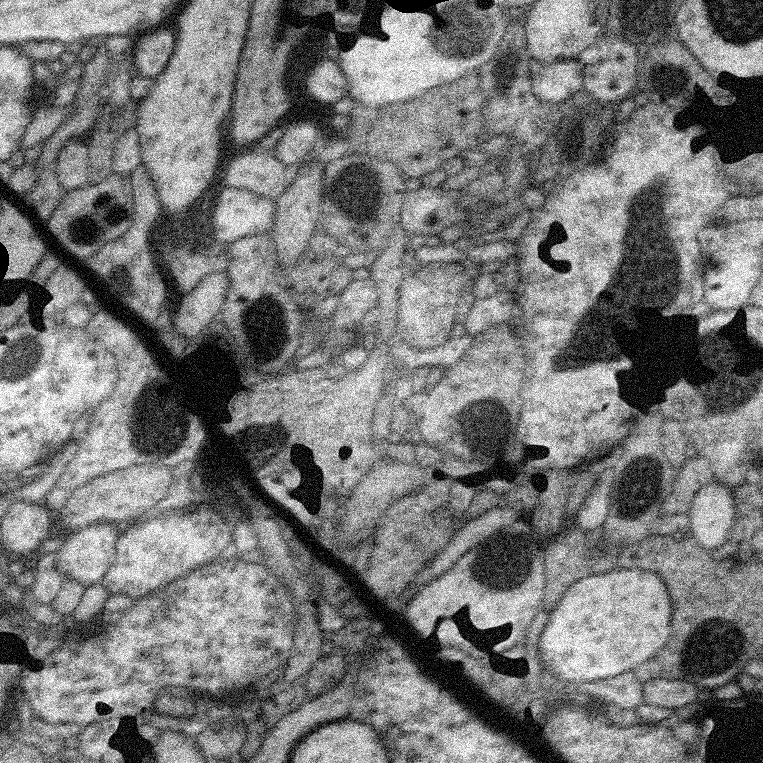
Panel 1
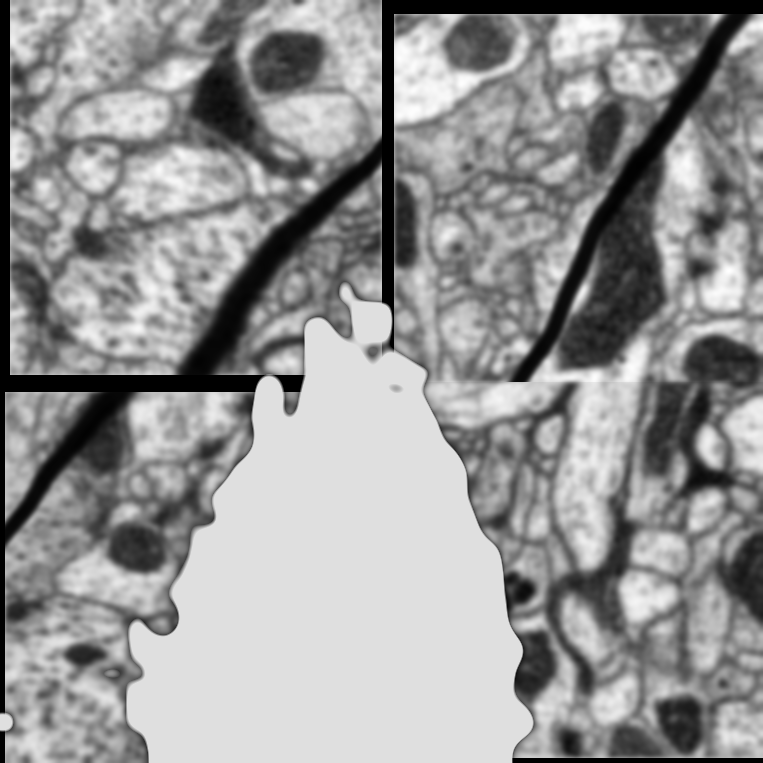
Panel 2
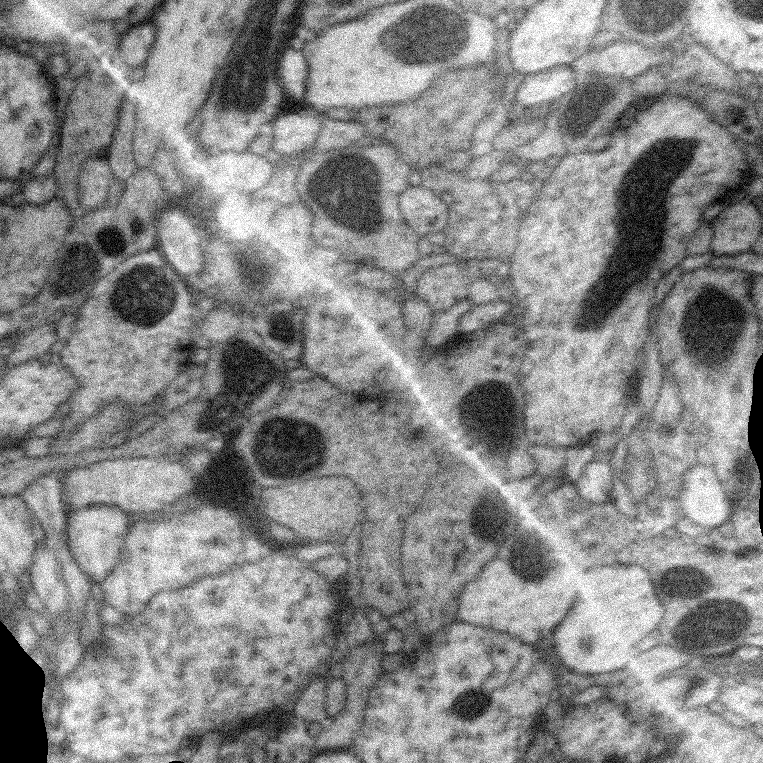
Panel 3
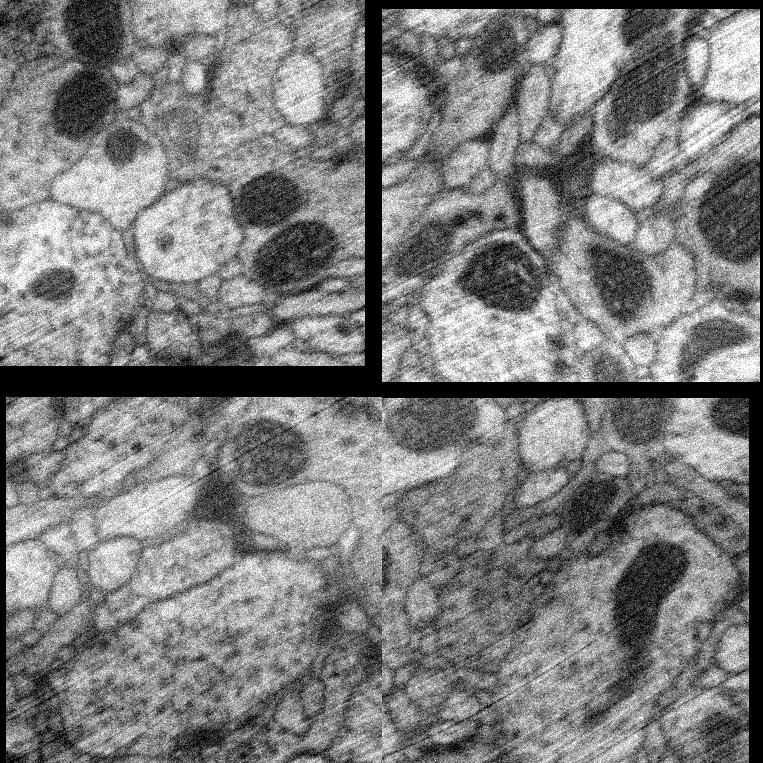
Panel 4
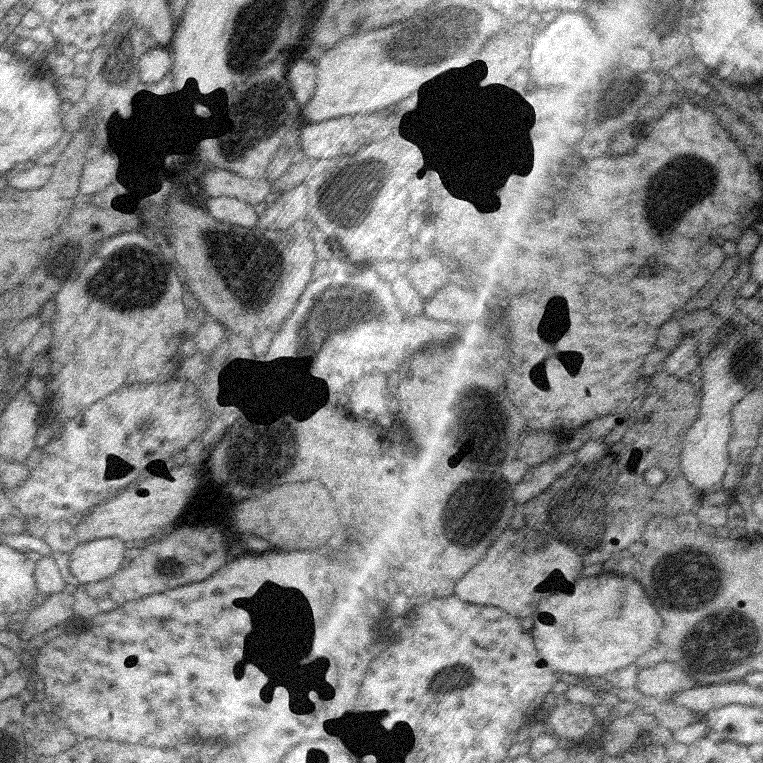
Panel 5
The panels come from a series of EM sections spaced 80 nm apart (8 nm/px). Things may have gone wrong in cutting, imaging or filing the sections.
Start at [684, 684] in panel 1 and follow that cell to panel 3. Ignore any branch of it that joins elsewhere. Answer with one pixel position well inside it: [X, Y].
[658, 660]

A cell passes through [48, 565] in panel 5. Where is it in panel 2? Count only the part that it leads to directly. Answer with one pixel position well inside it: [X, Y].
[46, 192]

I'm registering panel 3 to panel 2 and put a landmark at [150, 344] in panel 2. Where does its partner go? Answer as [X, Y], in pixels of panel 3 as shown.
[140, 739]

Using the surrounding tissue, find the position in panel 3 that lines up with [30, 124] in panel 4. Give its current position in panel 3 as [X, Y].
[445, 535]

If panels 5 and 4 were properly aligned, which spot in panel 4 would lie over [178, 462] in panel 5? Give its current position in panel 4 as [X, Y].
[189, 460]

